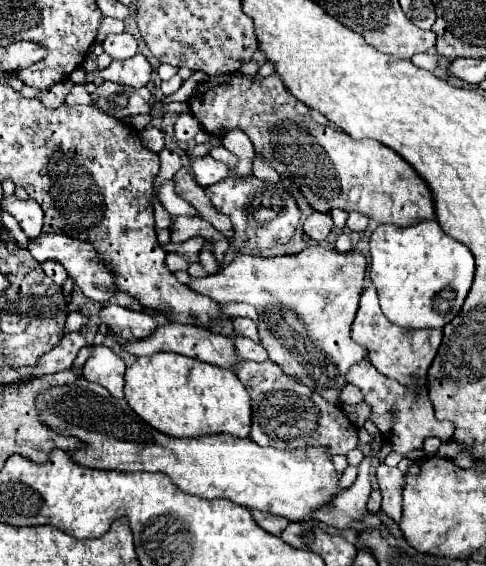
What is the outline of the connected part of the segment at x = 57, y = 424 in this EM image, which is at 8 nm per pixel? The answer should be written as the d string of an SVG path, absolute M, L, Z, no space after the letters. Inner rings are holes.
M83 377L77 381L63 385L63 387L49 387L37 395L37 411L39 421L49 425L59 435L71 435L85 443L83 449L71 451L71 459L83 467L91 469L117 469L117 471L161 471L167 473L181 491L203 499L229 499L249 509L267 511L273 515L287 517L289 521L303 521L311 517L311 513L327 505L341 489L339 477L327 455L327 449L313 447L303 451L281 451L275 447L259 447L251 439L239 439L227 433L221 435L203 435L197 439L175 439L159 433L151 425L147 425L129 405L125 399L115 399L105 387L99 383L91 383Z

